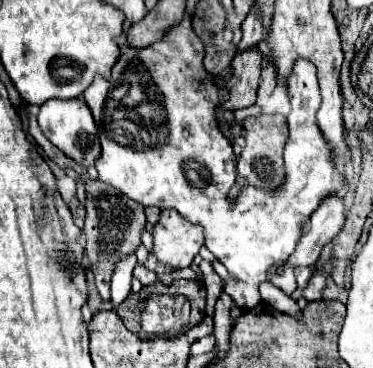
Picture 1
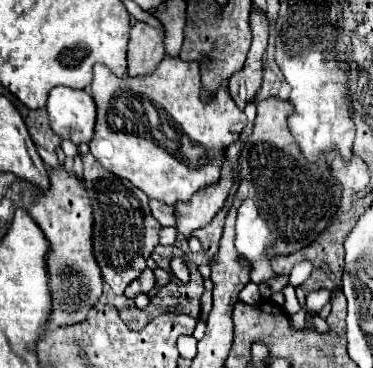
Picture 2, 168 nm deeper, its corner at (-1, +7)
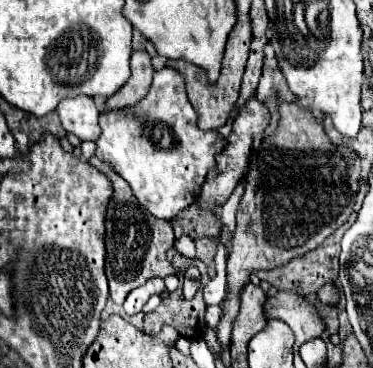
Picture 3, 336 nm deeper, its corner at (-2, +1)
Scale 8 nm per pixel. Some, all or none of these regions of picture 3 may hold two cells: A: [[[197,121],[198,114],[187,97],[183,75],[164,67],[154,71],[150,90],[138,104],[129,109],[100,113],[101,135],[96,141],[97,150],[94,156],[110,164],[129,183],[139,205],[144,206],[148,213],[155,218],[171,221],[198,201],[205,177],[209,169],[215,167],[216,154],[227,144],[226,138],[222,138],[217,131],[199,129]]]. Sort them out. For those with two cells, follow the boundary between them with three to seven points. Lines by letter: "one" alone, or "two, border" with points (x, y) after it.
A: one

